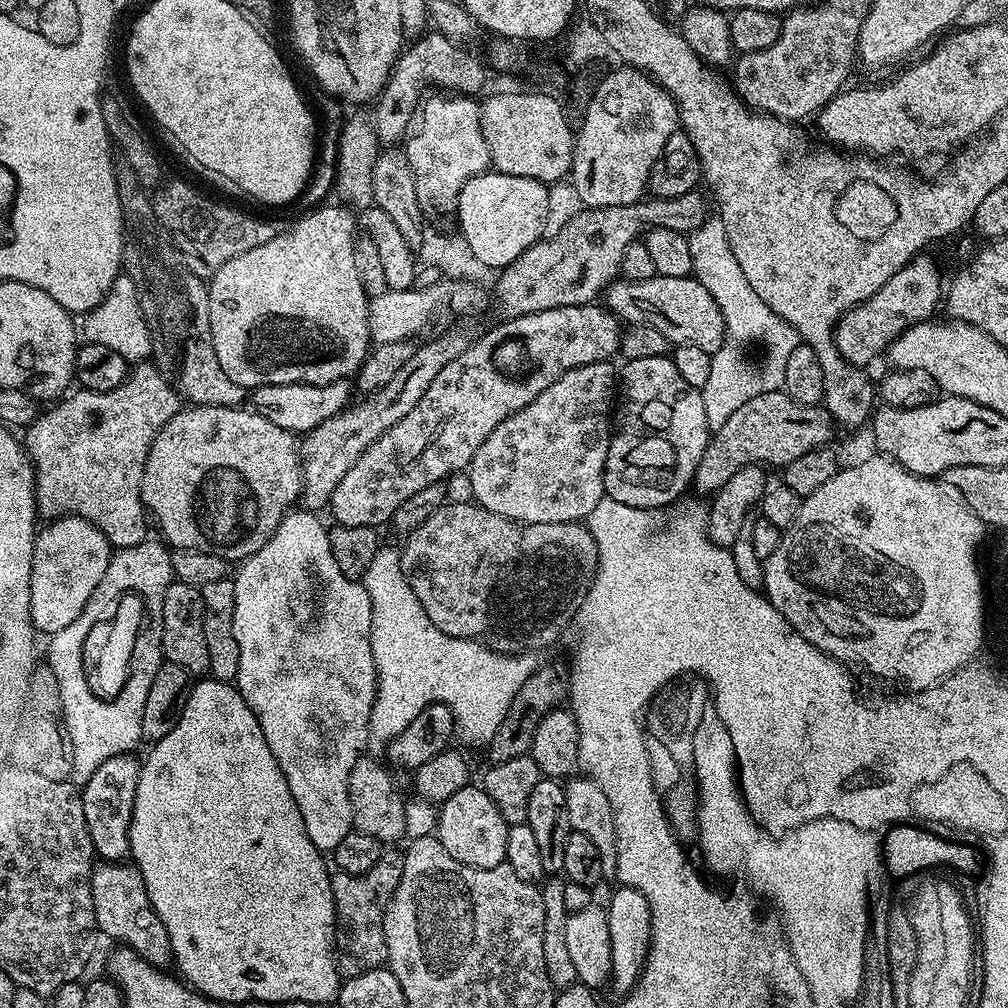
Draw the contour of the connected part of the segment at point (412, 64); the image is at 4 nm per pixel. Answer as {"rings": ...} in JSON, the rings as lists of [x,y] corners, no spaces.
{"rings":[[[432,30],[415,42],[409,43],[401,51],[392,75],[388,77],[388,83],[384,85],[383,92],[374,104],[376,107],[374,127],[377,141],[381,145],[399,145],[409,135],[414,124],[414,117],[421,107],[422,97],[429,91],[428,84],[445,84],[448,87],[445,89],[455,90],[465,96],[477,95],[476,91],[484,84],[485,61],[483,59],[480,61],[474,53],[467,52],[464,48],[467,47],[446,38],[441,32]]]}

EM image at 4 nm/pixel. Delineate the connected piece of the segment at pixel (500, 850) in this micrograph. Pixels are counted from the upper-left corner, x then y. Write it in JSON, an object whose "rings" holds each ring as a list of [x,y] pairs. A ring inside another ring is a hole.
{"rings":[[[469,786],[458,790],[458,794],[450,794],[450,798],[446,798],[444,803],[439,805],[434,835],[442,842],[442,846],[446,846],[446,854],[450,854],[450,858],[471,868],[493,868],[506,861],[506,838],[509,827],[502,814],[498,814],[498,806],[494,806],[483,787]]]}

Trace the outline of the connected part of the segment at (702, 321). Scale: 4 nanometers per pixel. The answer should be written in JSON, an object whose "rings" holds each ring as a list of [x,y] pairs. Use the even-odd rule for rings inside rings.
{"rings":[[[655,276],[646,278],[646,282],[617,278],[604,289],[602,300],[608,311],[621,321],[654,326],[654,330],[666,334],[669,345],[689,344],[713,353],[725,343],[722,310],[718,310],[718,302],[714,302],[710,290],[692,276]]]}

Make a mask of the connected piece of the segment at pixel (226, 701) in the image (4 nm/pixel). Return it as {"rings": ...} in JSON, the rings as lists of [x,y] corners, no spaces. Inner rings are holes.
{"rings":[[[211,678],[197,679],[174,730],[170,730],[166,738],[147,750],[148,757],[143,757],[140,766],[138,794],[134,794],[134,812],[130,822],[130,860],[142,874],[142,882],[146,882],[146,894],[150,894],[150,902],[158,918],[162,918],[166,934],[170,934],[172,959],[175,967],[180,967],[179,975],[201,996],[218,1000],[224,1006],[243,1006],[248,1000],[271,1004],[297,1000],[314,1002],[318,1006],[331,1005],[334,994],[340,991],[342,977],[336,969],[336,911],[330,864],[325,853],[317,850],[314,842],[310,842],[310,834],[306,834],[306,822],[302,822],[298,802],[294,802],[294,794],[290,794],[290,786],[286,786],[286,774],[282,774],[282,766],[278,766],[274,754],[270,754],[270,746],[266,746],[266,734],[262,734],[258,718],[254,718],[250,706],[246,706],[246,698],[242,698],[235,683]]]}

